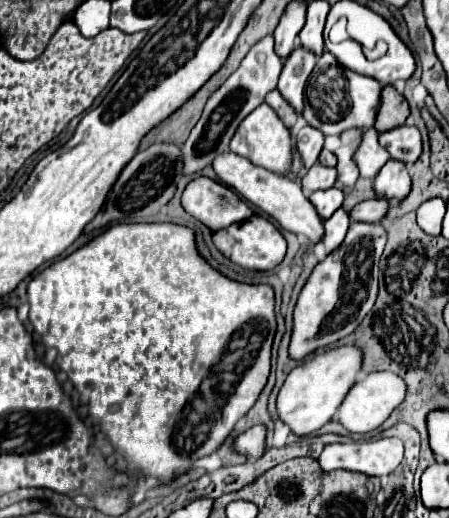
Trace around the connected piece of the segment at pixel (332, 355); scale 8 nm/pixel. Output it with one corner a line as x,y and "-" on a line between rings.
354,345
332,347
306,359
302,365
290,371
278,393
278,413
282,421
288,423
296,435
310,435
324,427
334,417
338,405
342,405
346,393
356,383
356,375
360,369
362,349

